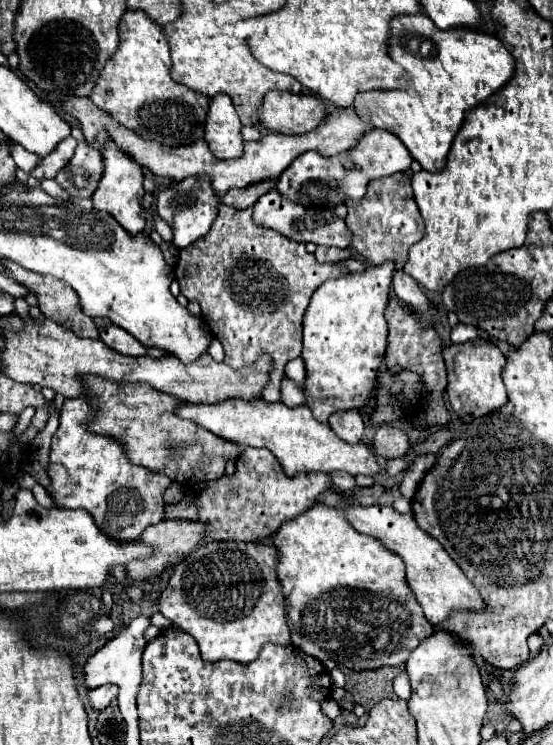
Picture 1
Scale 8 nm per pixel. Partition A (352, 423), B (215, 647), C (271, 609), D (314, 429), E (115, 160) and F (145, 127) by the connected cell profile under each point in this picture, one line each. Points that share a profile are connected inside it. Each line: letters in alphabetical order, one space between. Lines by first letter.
A
B C
D
E
F

